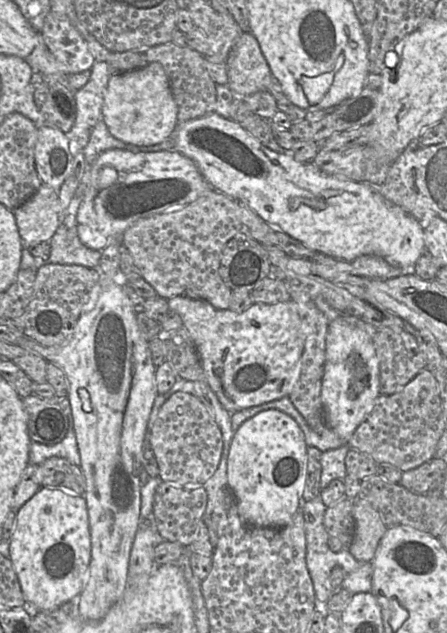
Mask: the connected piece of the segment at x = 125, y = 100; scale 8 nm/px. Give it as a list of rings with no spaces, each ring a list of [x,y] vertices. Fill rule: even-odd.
[[[159,63],[113,74],[108,82],[102,107],[102,121],[116,139],[135,146],[152,146],[172,137],[178,108],[170,80]]]

